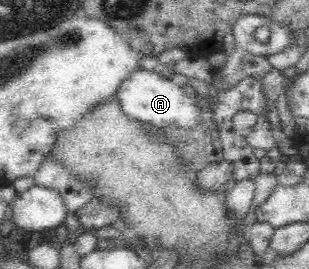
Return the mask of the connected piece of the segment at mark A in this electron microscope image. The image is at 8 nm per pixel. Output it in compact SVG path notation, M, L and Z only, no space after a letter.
M136 69L120 83L114 95L120 101L122 113L142 124L150 124L161 129L164 127L187 129L194 128L202 122L202 109L198 107L196 97L184 93L182 87L176 85L171 78L167 79L156 72Z

